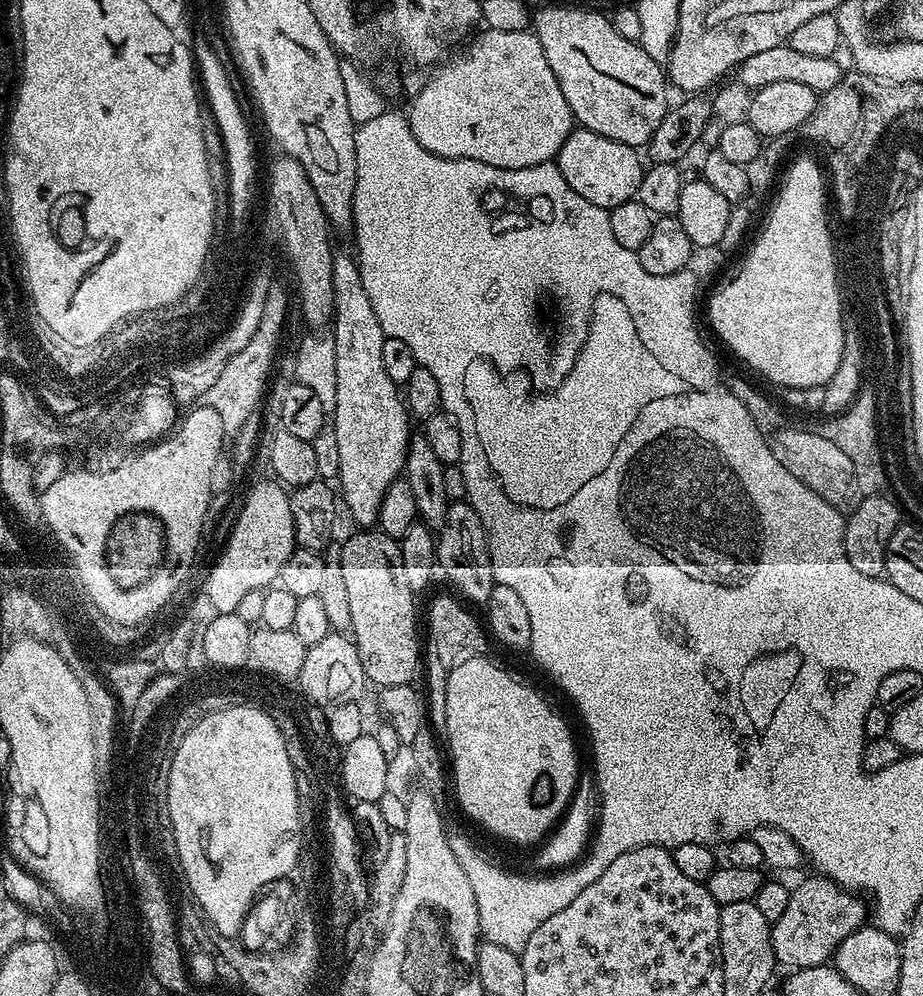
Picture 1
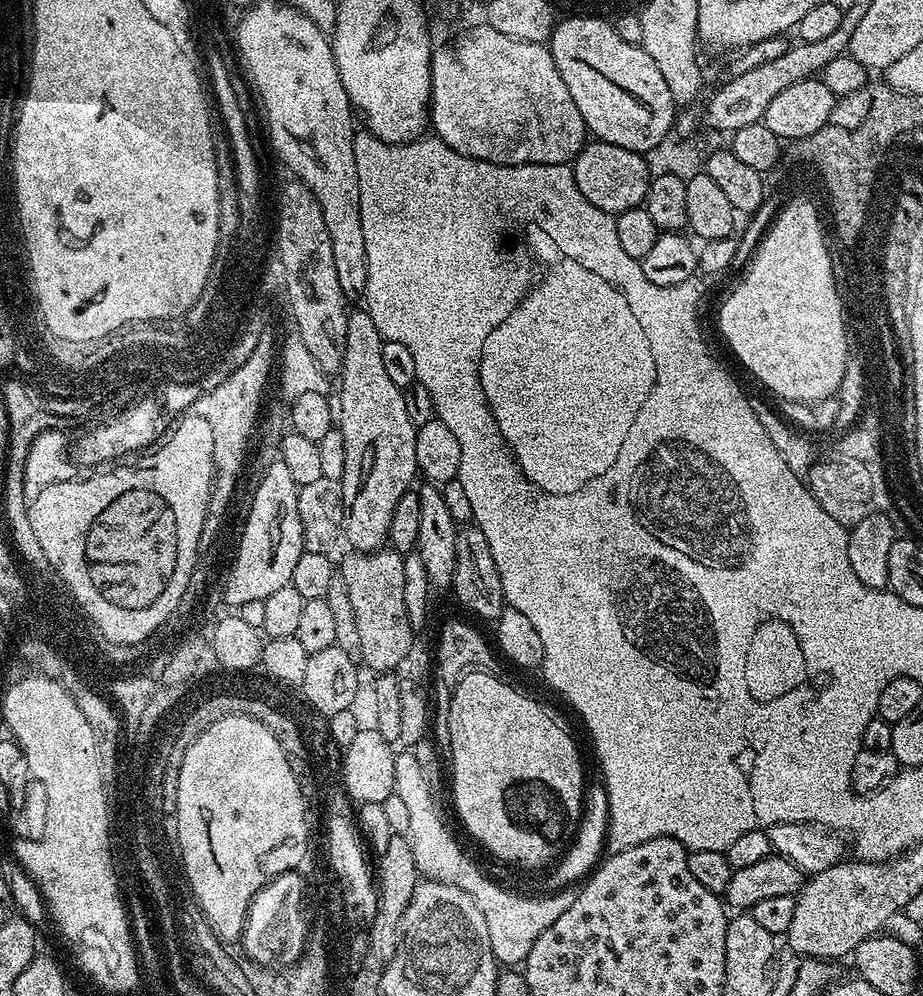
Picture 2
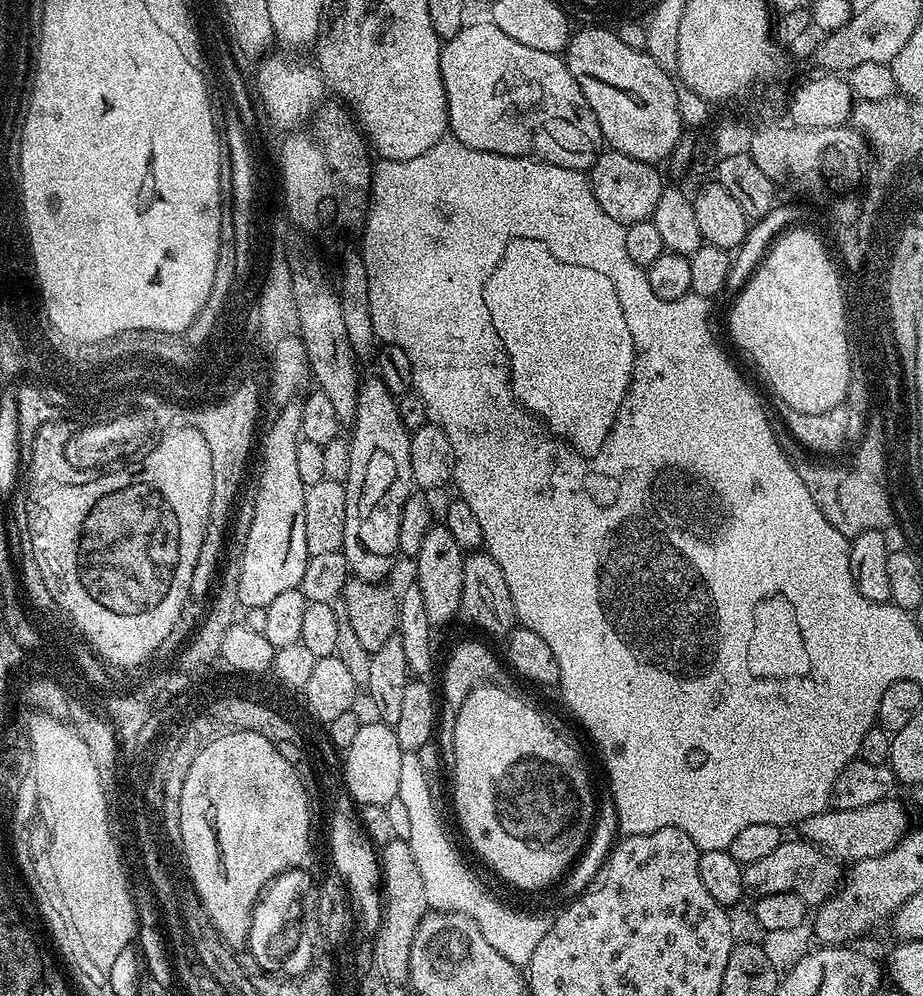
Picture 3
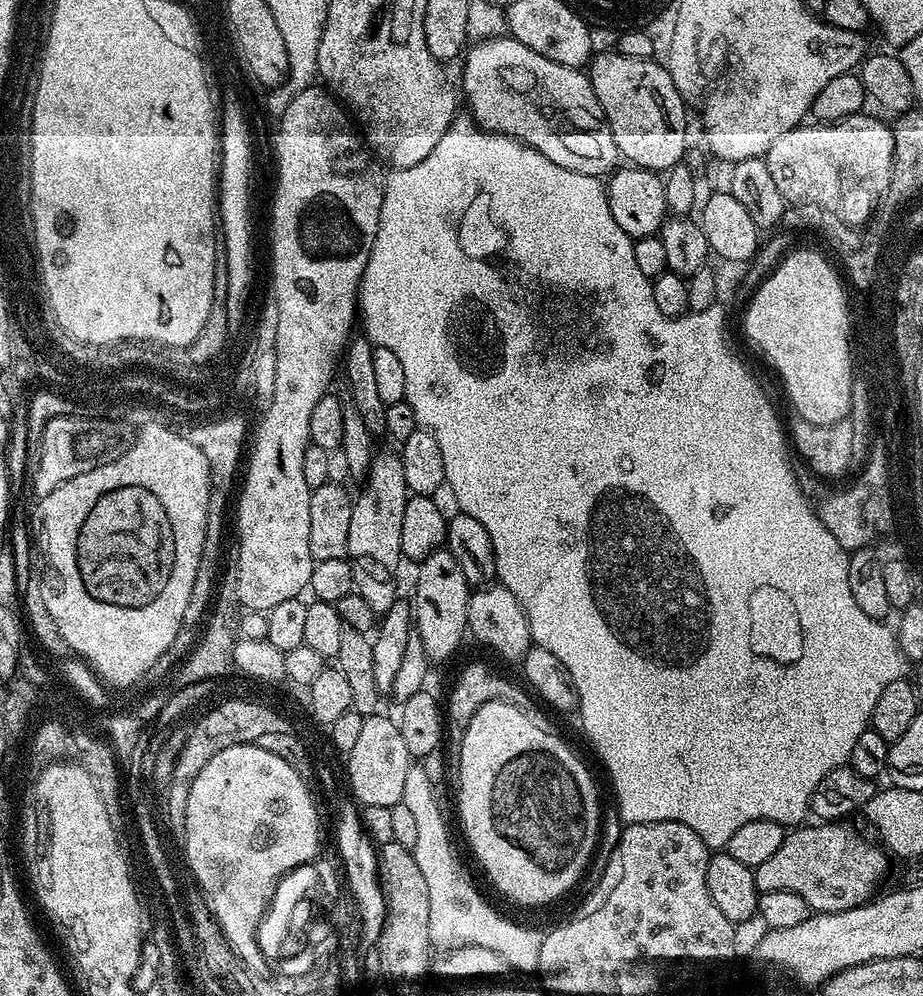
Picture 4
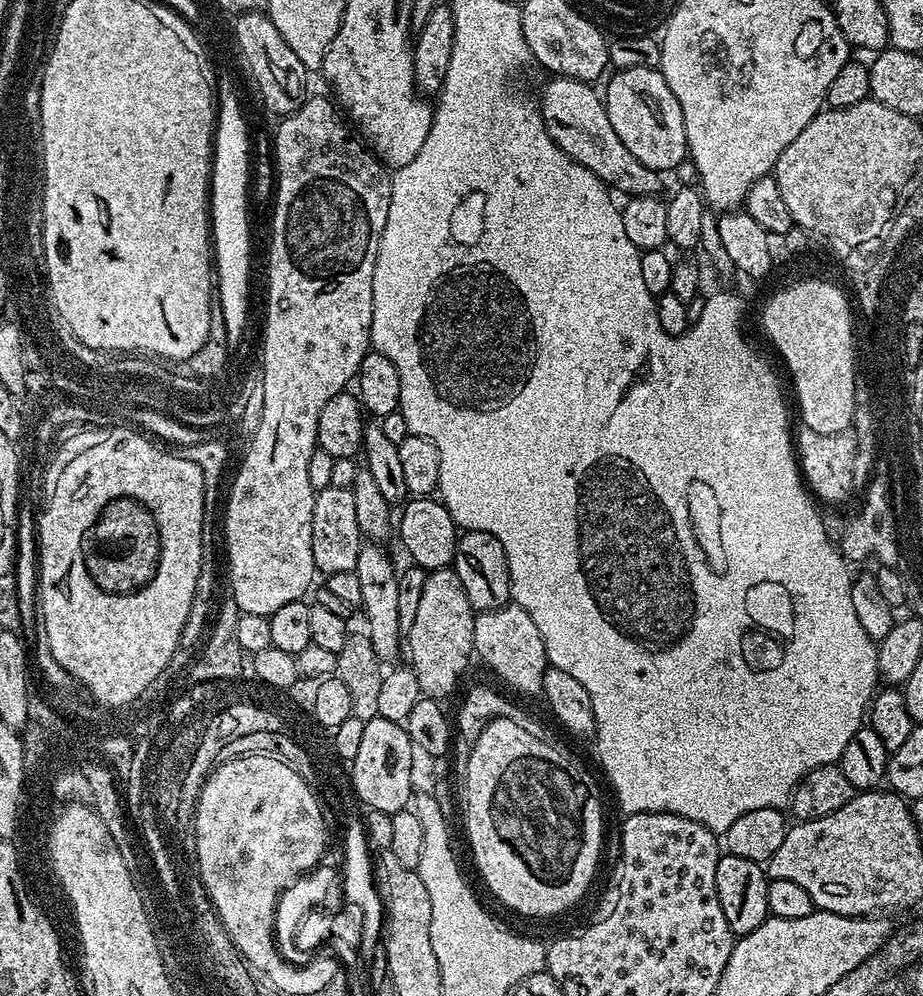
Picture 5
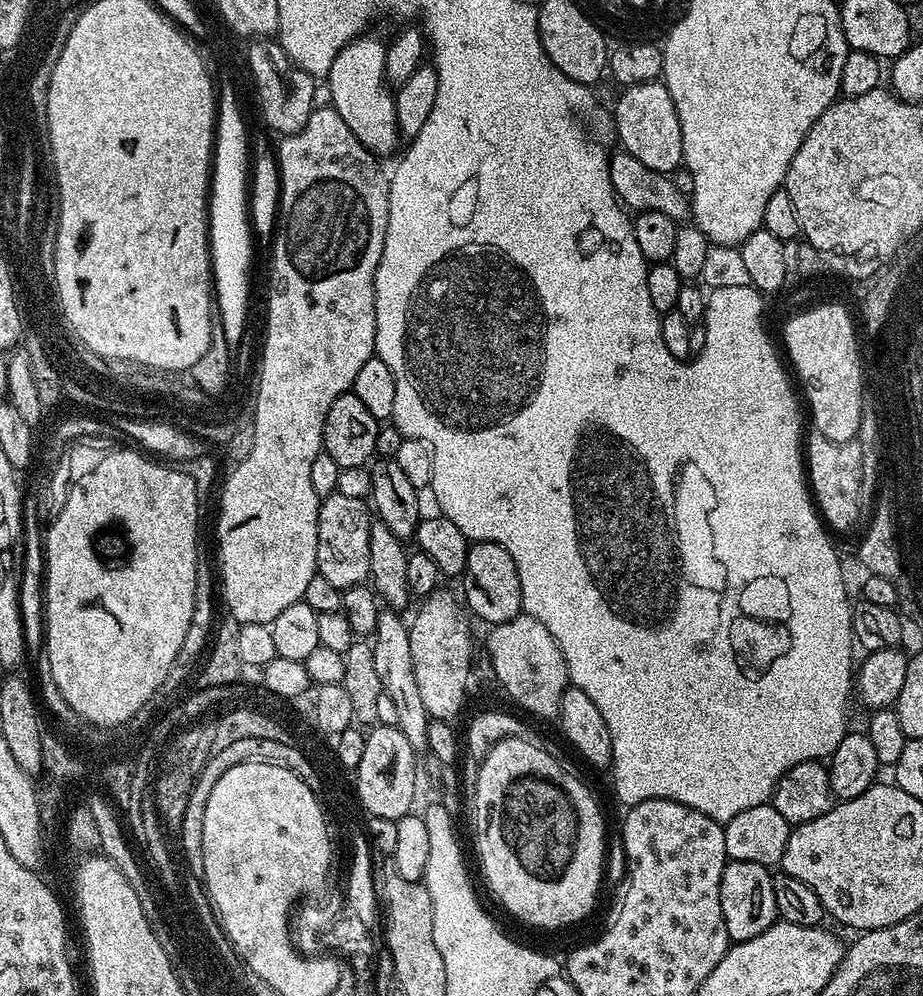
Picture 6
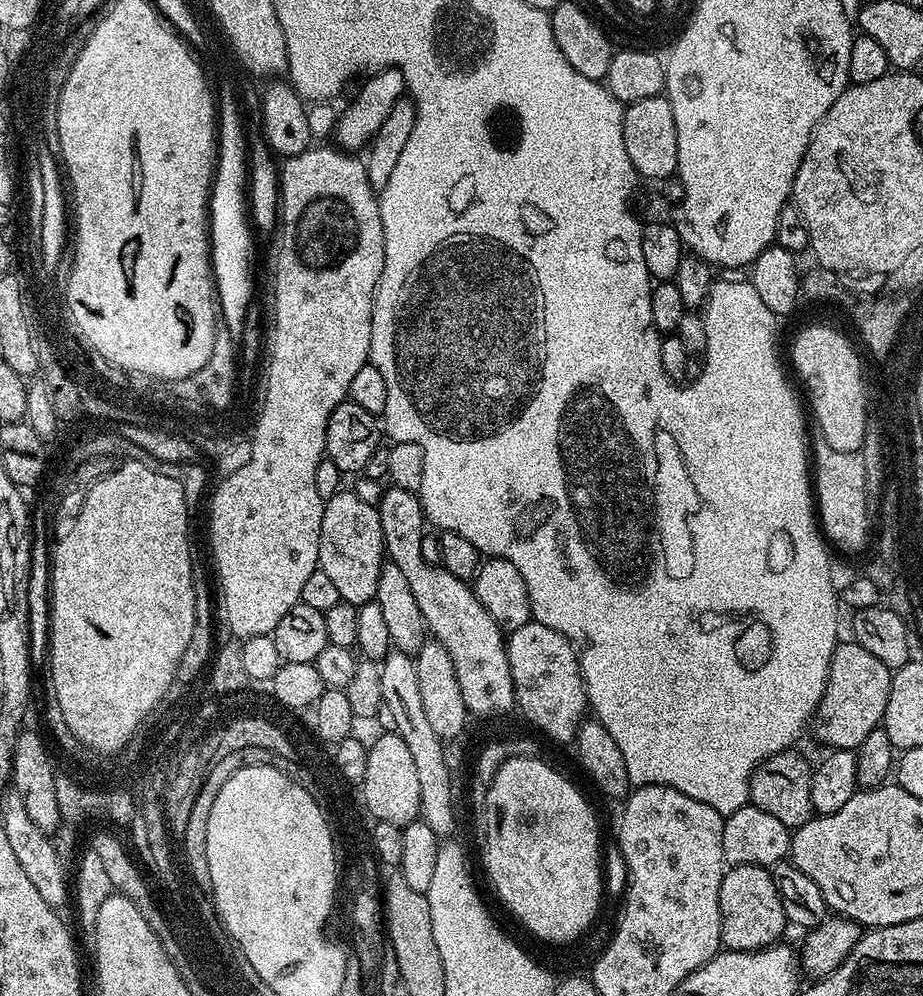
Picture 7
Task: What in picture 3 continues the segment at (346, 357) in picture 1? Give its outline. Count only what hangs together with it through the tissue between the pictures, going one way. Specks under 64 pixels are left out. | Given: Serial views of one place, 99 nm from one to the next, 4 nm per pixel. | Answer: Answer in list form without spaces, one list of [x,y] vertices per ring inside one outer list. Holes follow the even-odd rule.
[[[372,374],[368,380],[365,379],[360,386],[360,393],[356,398],[356,416],[352,419],[350,431],[352,436],[348,440],[350,446],[350,474],[344,480],[344,489],[346,490],[346,534],[342,534],[342,542],[344,557],[348,563],[348,571],[352,576],[357,576],[363,580],[374,580],[377,582],[387,581],[387,576],[392,572],[392,559],[397,559],[400,547],[398,546],[398,522],[402,522],[402,506],[406,506],[406,498],[412,495],[414,485],[412,483],[412,471],[410,470],[410,442],[412,441],[408,427],[402,422],[402,418],[398,414],[398,406],[396,405],[397,397],[390,394],[390,390],[386,390],[386,386],[380,380],[380,377]]]

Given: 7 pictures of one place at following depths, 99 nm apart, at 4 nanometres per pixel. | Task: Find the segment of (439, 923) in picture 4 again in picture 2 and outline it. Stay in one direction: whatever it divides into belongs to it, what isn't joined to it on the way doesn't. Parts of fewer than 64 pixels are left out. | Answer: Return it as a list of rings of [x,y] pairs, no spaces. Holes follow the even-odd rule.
[[[400,750],[396,752],[394,758],[394,778],[396,779],[395,796],[402,798],[402,803],[406,805],[406,815],[410,817],[410,830],[408,831],[408,839],[412,842],[414,850],[414,862],[418,866],[418,870],[429,880],[441,880],[443,884],[453,884],[462,890],[466,890],[466,894],[470,894],[470,898],[474,898],[474,902],[478,902],[478,910],[482,910],[482,918],[486,918],[486,930],[490,934],[490,946],[495,954],[497,961],[504,966],[520,966],[530,954],[530,950],[534,946],[534,942],[538,942],[538,934],[542,934],[542,930],[547,930],[550,925],[557,920],[560,915],[570,906],[570,902],[574,902],[577,894],[575,887],[565,888],[562,892],[553,892],[551,894],[535,894],[536,896],[519,896],[516,892],[507,892],[504,888],[499,888],[466,853],[460,849],[460,844],[456,841],[456,836],[450,829],[444,825],[444,820],[440,817],[440,812],[436,809],[436,796],[430,785],[426,783],[425,774],[421,771],[421,764],[418,763],[412,750]]]

